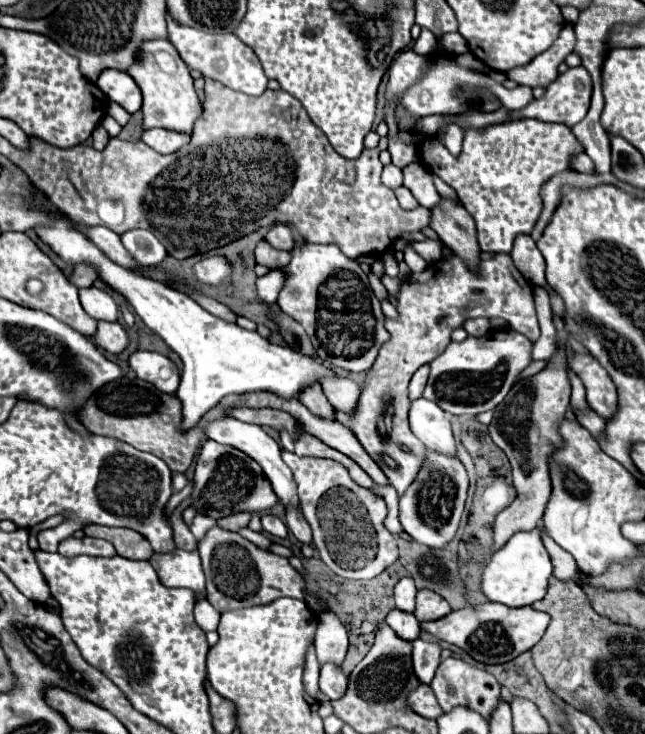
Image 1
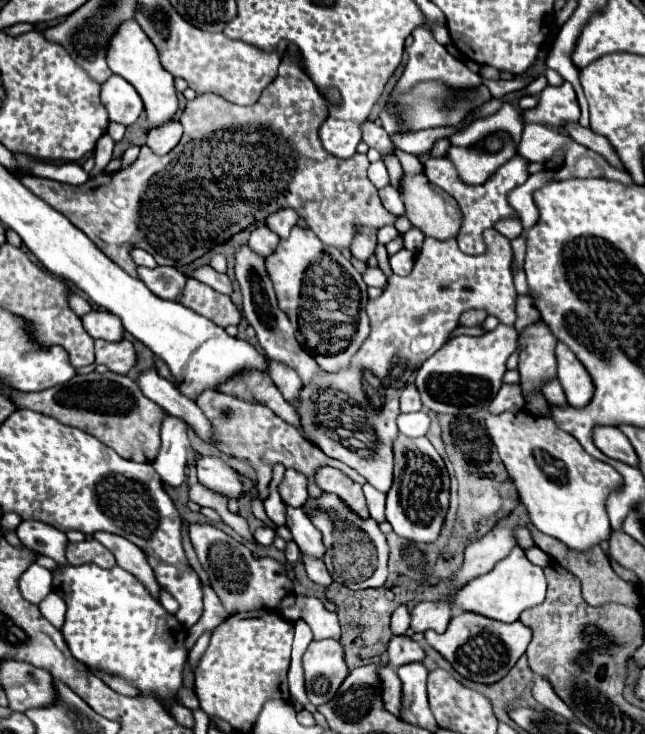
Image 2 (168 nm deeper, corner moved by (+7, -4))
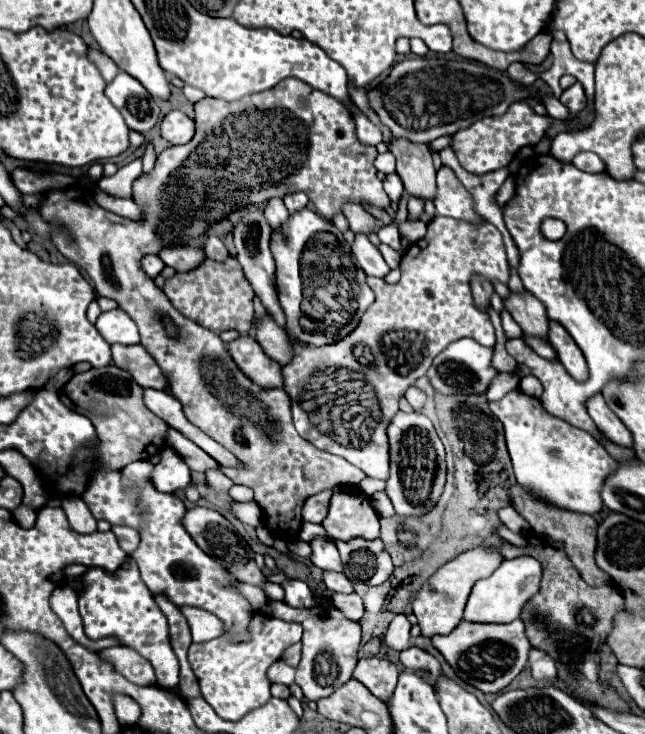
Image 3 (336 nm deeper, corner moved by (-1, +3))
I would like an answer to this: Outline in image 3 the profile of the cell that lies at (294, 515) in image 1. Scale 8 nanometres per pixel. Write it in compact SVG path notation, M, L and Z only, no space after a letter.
M325 572L323 580L325 580L325 586L327 586L331 592L341 592L341 594L351 594L351 592L353 592L353 584L351 584L351 580L349 580L345 574Z

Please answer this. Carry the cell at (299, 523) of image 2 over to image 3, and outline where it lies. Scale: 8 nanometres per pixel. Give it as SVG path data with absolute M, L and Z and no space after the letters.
M313 540L311 542L311 548L313 548L313 556L311 556L311 562L315 566L319 566L321 570L331 570L331 572L343 572L343 562L339 558L339 552L337 552L337 546L333 542L327 542L327 540Z

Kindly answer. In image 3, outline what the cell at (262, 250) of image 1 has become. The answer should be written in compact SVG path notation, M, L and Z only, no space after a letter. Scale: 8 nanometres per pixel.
M271 198L265 204L265 218L269 218L271 228L277 228L277 224L283 224L289 218L289 212L283 204L283 198Z

